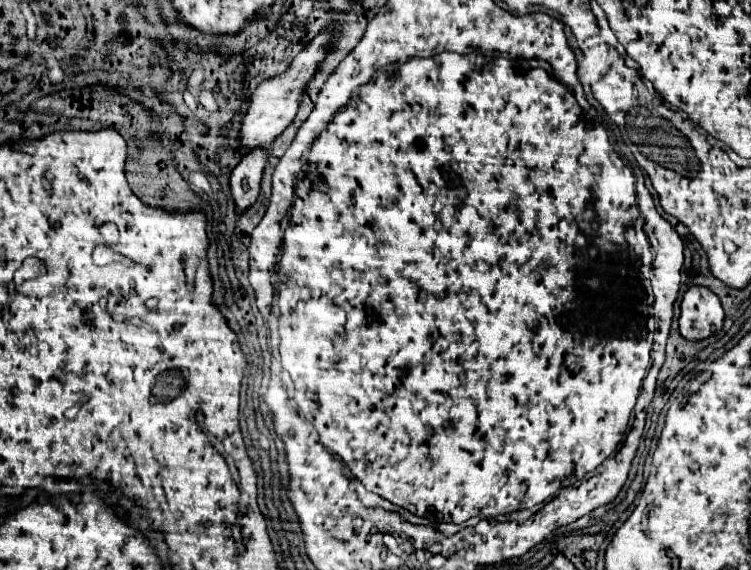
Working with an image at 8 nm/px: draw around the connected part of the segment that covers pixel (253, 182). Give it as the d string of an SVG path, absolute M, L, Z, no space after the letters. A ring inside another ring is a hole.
M265 150L249 152L247 156L243 156L243 160L237 164L237 168L231 172L229 186L231 186L237 214L243 214L257 200L265 162L267 162Z

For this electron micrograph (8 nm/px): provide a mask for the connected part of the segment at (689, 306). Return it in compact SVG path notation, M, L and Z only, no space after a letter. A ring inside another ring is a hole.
M693 286L681 300L679 332L685 340L697 342L709 338L723 326L723 308L719 298L703 286Z

